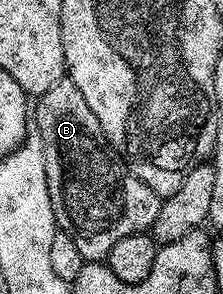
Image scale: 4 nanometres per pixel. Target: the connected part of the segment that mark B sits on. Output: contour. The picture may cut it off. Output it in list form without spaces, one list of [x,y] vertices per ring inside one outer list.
[[[68,77],[59,80],[55,85],[51,85],[51,89],[47,89],[47,93],[43,93],[35,103],[35,123],[37,119],[37,131],[41,146],[45,149],[45,172],[47,173],[47,189],[51,193],[51,209],[57,218],[57,226],[62,231],[66,231],[71,237],[71,241],[75,241],[79,253],[87,261],[105,261],[108,260],[111,253],[111,245],[115,245],[115,241],[120,241],[123,237],[131,237],[140,231],[148,232],[152,228],[155,217],[161,208],[162,196],[156,195],[150,187],[142,181],[138,175],[134,175],[129,169],[129,164],[122,161],[105,142],[105,134],[103,133],[103,125],[99,125],[99,117],[95,117],[95,113],[91,113],[91,105],[87,105],[87,100],[83,98],[83,93],[79,93],[79,89],[72,83]]]

